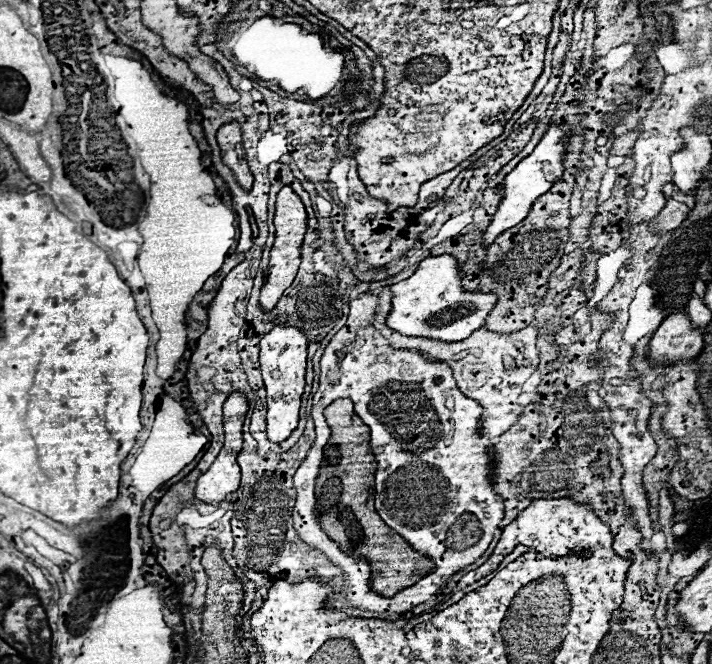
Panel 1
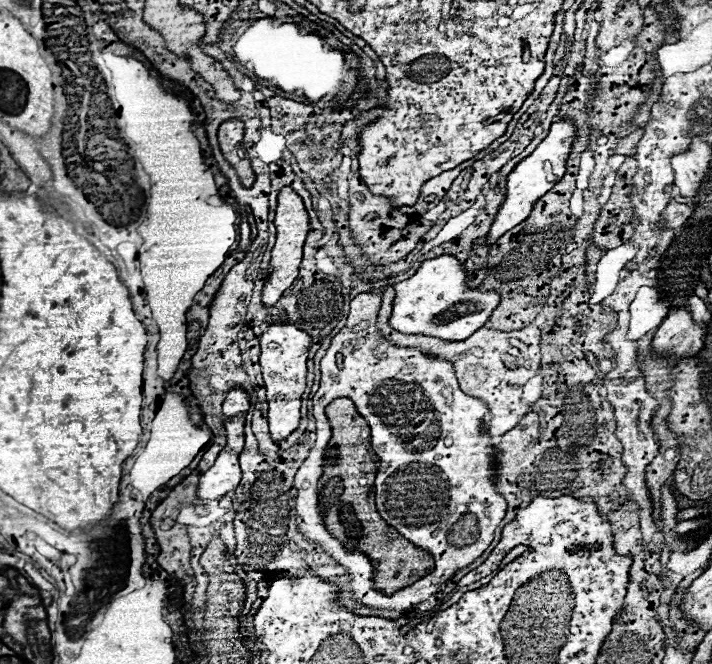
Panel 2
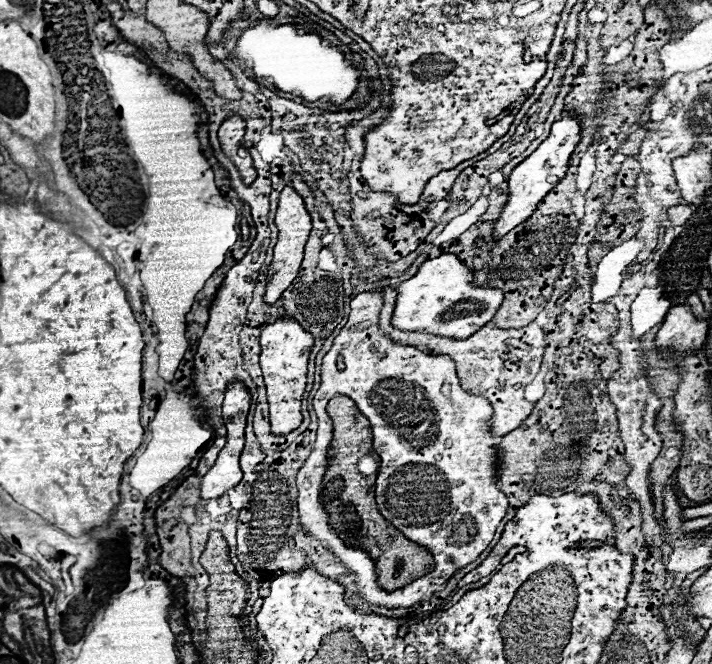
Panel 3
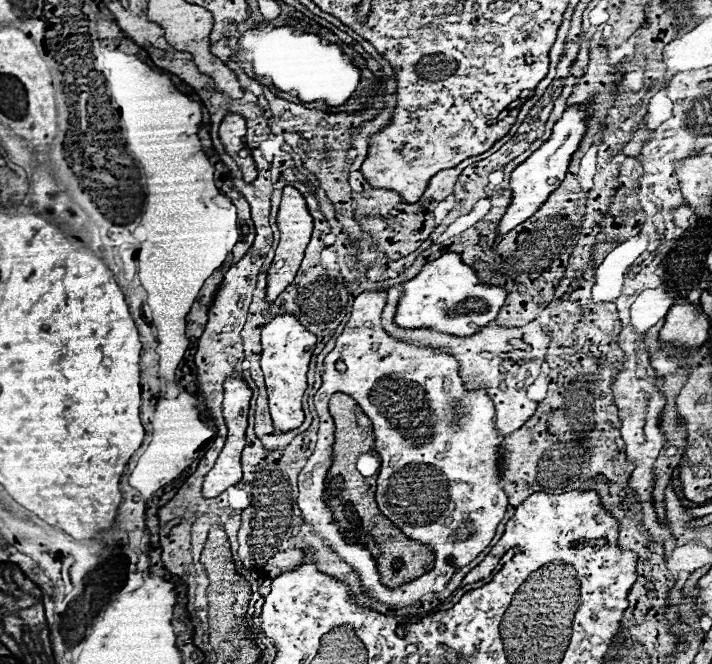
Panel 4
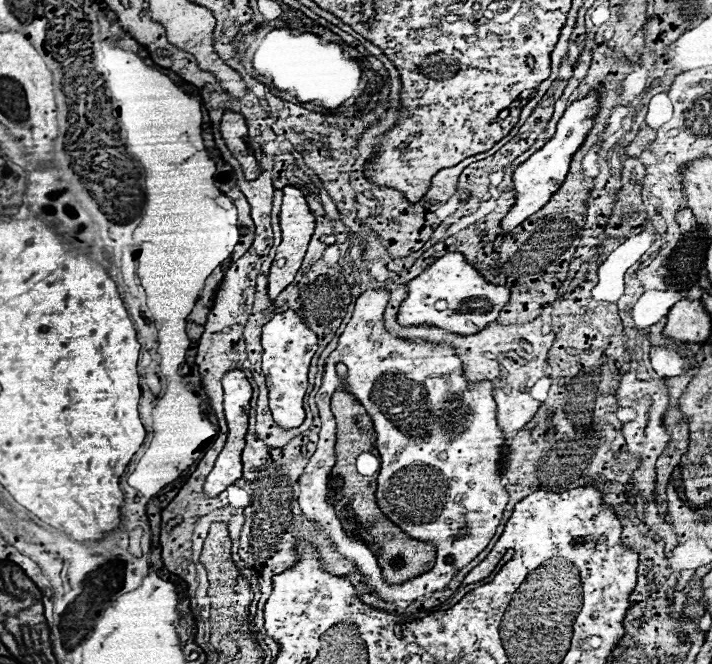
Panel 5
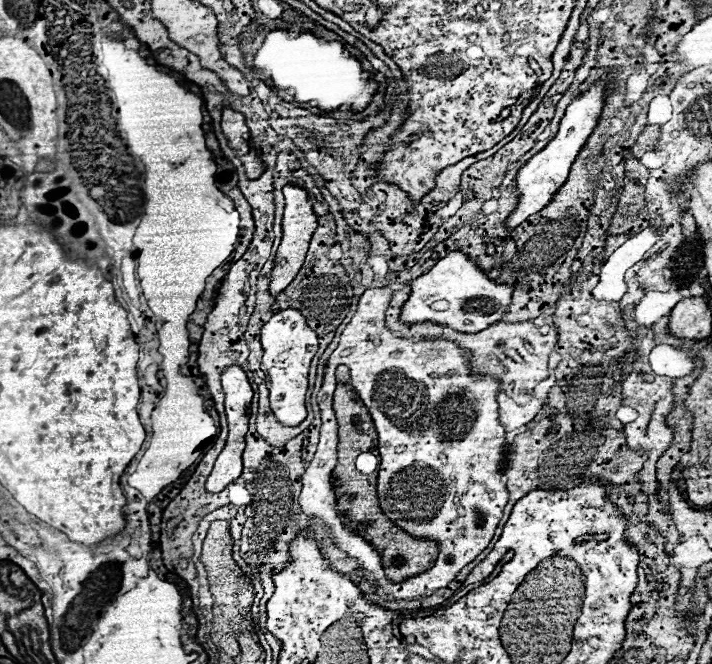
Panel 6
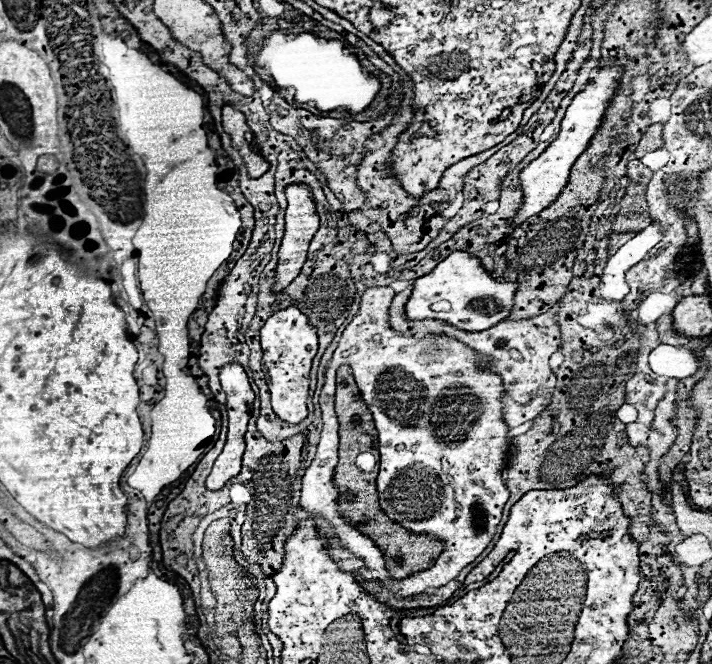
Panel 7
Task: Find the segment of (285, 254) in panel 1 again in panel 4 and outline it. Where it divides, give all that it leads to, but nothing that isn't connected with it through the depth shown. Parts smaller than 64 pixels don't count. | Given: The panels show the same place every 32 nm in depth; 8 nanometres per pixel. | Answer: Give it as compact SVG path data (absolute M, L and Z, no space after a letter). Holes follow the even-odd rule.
M286 186L284 192L282 192L276 224L280 228L280 242L276 246L276 256L274 256L274 260L272 260L270 268L268 268L268 288L266 288L266 300L268 302L274 302L292 284L292 280L296 278L296 272L298 272L300 262L304 258L306 244L308 244L312 228L314 228L312 216L310 216L310 212L306 208L306 202L304 202L302 194L292 186Z

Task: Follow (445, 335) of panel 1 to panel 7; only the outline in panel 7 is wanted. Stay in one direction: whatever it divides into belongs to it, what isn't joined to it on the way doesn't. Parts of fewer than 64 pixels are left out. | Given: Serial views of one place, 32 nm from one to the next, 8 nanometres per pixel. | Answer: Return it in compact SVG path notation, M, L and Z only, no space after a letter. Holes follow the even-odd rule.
M456 250L448 258L438 262L438 266L432 272L414 280L412 296L404 306L404 318L408 318L408 320L436 318L440 322L448 322L450 326L458 326L460 330L486 330L488 326L496 326L498 322L502 322L510 314L510 308L512 308L512 302L514 302L514 292L516 292L516 282L494 280L482 268L478 258L474 258L472 254L464 254L462 250Z

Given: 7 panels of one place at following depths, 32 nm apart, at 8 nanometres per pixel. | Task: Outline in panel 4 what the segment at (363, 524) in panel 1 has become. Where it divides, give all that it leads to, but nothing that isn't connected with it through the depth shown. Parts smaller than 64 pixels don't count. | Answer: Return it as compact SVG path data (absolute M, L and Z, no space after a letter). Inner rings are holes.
M336 392L330 398L328 410L334 418L336 434L334 434L334 446L332 446L332 466L326 474L326 506L332 510L334 520L344 532L344 538L356 544L360 542L376 558L380 582L384 586L396 588L410 580L420 578L422 574L434 568L432 548L406 538L392 522L388 522L388 518L384 518L384 514L378 510L374 500L376 476L362 476L356 470L356 460L362 454L370 452L374 446L372 422L360 410L360 406L348 394L342 394L342 392Z

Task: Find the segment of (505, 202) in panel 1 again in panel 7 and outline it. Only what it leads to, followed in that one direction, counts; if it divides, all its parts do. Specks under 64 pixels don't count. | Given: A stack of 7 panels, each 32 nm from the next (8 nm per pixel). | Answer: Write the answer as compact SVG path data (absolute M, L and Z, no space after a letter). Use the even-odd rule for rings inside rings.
M602 66L600 72L598 72L598 76L580 94L574 96L572 104L566 110L566 116L560 122L560 132L558 132L556 140L552 140L552 144L520 172L520 188L524 192L524 198L522 198L522 206L516 210L516 216L512 218L510 226L518 226L526 218L538 214L540 210L544 210L546 206L550 206L556 200L556 196L562 192L564 184L570 178L572 164L584 152L584 148L588 146L590 138L598 130L600 120L604 116L604 110L608 108L610 98L618 90L620 74L622 74L620 66Z

